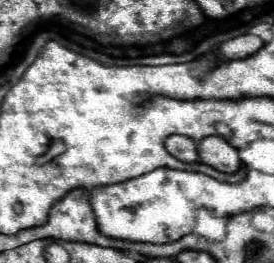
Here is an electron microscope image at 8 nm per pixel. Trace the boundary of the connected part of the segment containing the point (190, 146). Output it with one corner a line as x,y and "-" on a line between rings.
171,135
171,137
167,137
165,147
167,147
167,151
169,151
173,157
177,157
177,159
181,159
181,161
185,161
185,163
195,163
195,161
199,161
197,143
195,143
193,139
189,139
189,137

